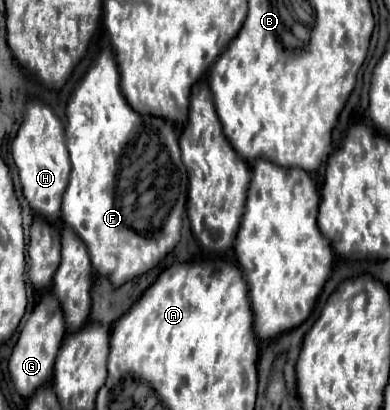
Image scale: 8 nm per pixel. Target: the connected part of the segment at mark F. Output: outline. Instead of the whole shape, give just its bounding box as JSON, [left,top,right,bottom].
[61,51,187,287]

